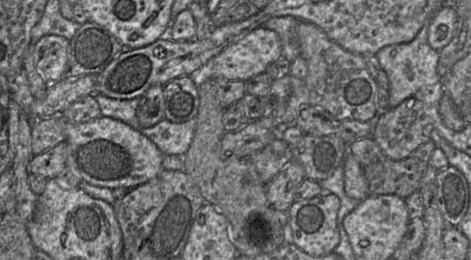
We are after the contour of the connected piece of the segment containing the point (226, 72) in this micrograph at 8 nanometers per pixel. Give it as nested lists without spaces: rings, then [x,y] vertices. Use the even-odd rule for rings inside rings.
[[[263,25],[255,28],[241,39],[233,42],[214,57],[206,66],[201,76],[210,76],[216,80],[242,80],[263,73],[267,67],[282,57],[282,42],[279,35]]]

